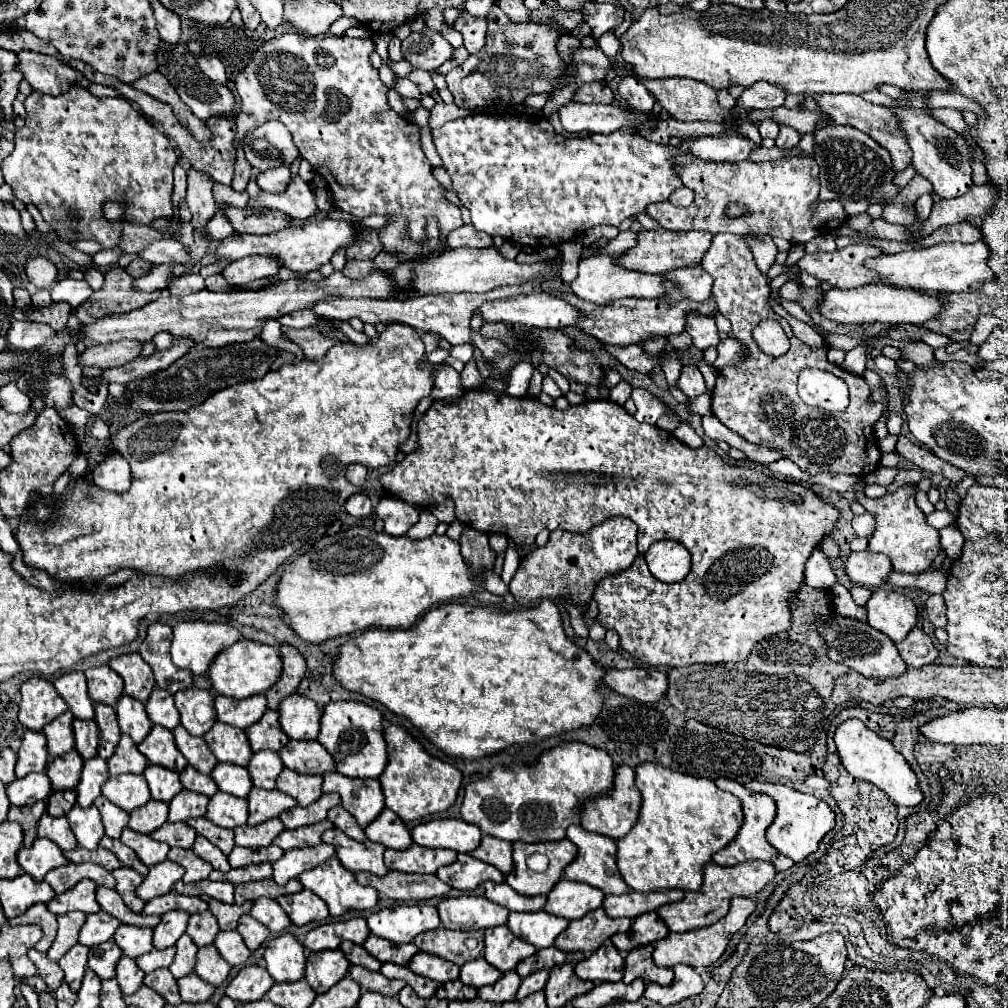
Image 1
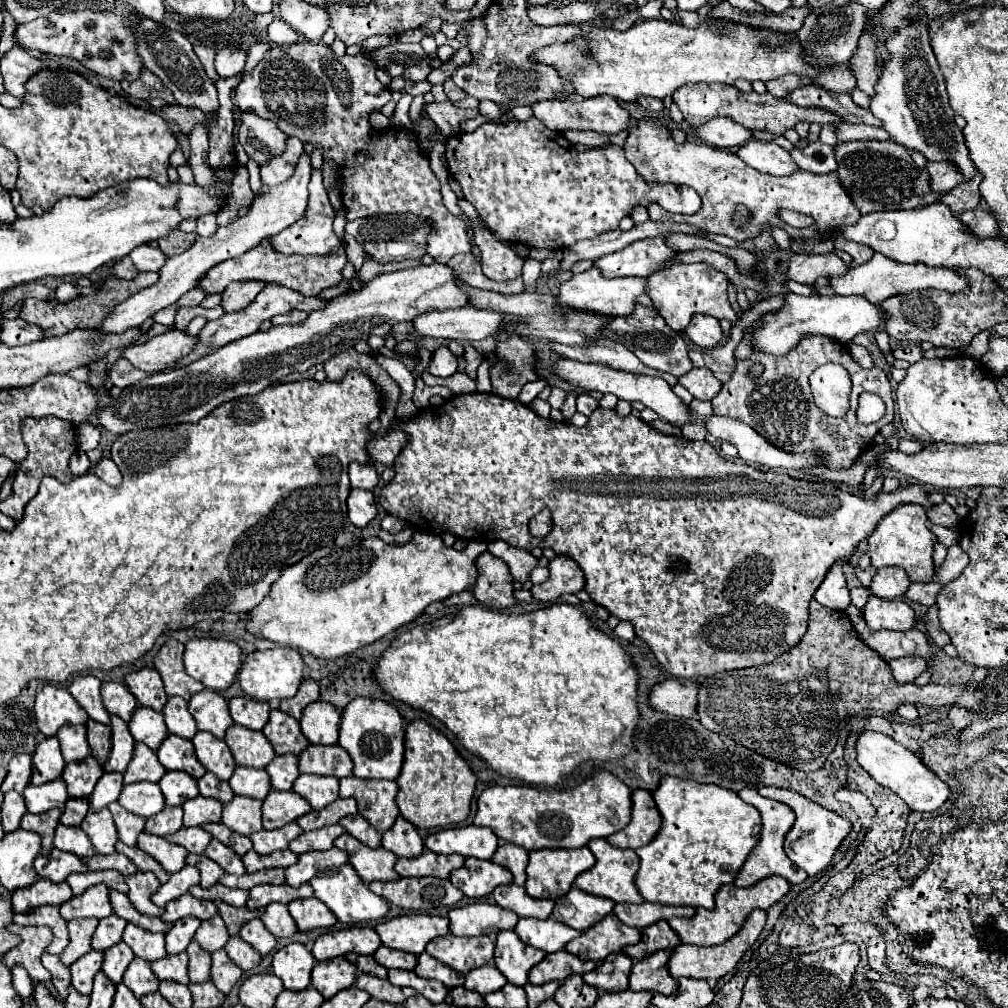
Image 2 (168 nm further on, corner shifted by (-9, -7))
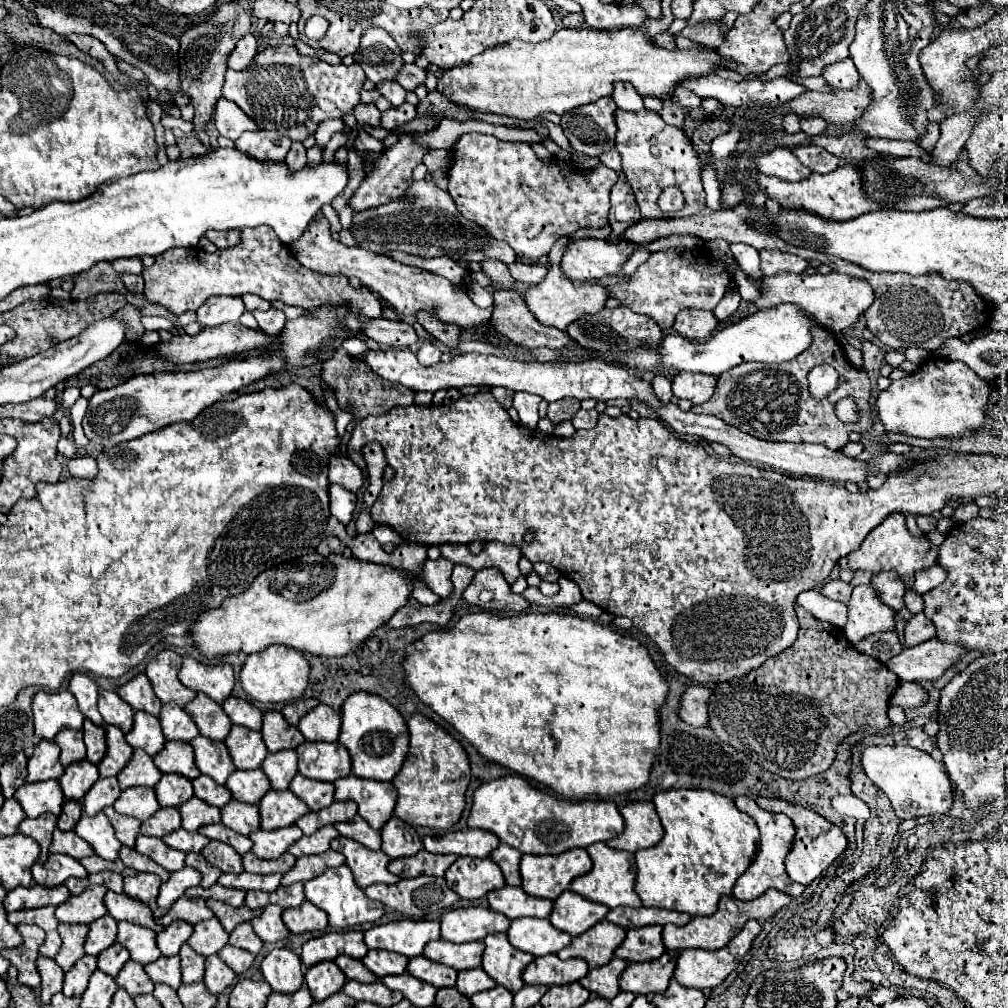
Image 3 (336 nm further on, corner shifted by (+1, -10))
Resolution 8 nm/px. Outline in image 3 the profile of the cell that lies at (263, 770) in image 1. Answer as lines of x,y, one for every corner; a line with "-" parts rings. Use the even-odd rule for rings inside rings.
294,750
268,754
262,764
262,770
274,790
286,790
290,786
290,780
298,774
298,756

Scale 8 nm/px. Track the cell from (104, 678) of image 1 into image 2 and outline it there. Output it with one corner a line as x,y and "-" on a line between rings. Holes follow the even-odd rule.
108,681
108,683
102,683
100,691
102,691
102,703
104,703
106,711
122,717
128,723
132,717
132,711
138,705
136,697
130,693
130,689
124,683

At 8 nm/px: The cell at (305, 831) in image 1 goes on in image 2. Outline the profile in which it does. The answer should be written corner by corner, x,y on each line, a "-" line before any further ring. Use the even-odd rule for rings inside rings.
330,825
330,827
322,827
318,831
308,831
308,833
302,833
300,837
296,837
288,849
294,851
296,855
302,855
302,853
308,853
308,851
324,851
324,849
330,849
334,845
334,839
340,837
344,833
342,825

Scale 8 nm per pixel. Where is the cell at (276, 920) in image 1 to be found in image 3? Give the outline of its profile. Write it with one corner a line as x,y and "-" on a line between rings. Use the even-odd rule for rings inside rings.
268,904
260,916
250,920
250,924
262,942
280,942
290,934
282,922
282,908
276,904

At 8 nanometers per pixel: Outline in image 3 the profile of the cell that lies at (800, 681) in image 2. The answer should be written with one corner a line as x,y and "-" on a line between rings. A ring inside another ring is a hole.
796,604
796,616
798,616
798,622
800,622
800,630
798,630
798,638
796,642
786,648
784,652
776,654
774,658
768,658
758,670
752,670
750,674
742,676
742,678
736,678
736,680
730,680
730,682
722,682
714,688
714,696
710,698
710,728
716,732
716,736
720,736
720,740
724,740
726,744
734,746
736,750
740,752
748,752
748,756
752,756
752,760
756,760
762,768
768,768
768,772
772,774
778,774
782,778
788,778
788,780
802,780
802,778
810,778
810,776
816,776
816,774
822,774
824,770
828,770
836,758
836,748
840,746
840,742
844,738
848,738
850,734
854,732
862,732
862,730
886,730
892,726
890,718
886,716
886,710
888,710
888,704
890,704
890,696
894,694
894,690
898,688
898,678
894,676
894,672
890,672
884,664
880,664
878,660
858,652
856,648
852,648
846,640
844,640
844,634
840,628
828,624
828,622
822,622
822,620
816,620
810,612
806,612
800,604

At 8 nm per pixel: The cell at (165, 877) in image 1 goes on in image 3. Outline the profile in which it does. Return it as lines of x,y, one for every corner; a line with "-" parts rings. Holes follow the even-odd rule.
182,868
178,872
170,874
170,880
166,884
162,884
160,888
160,896
158,896
158,906
160,908
170,908
190,886
198,886
202,880
200,872
194,868

